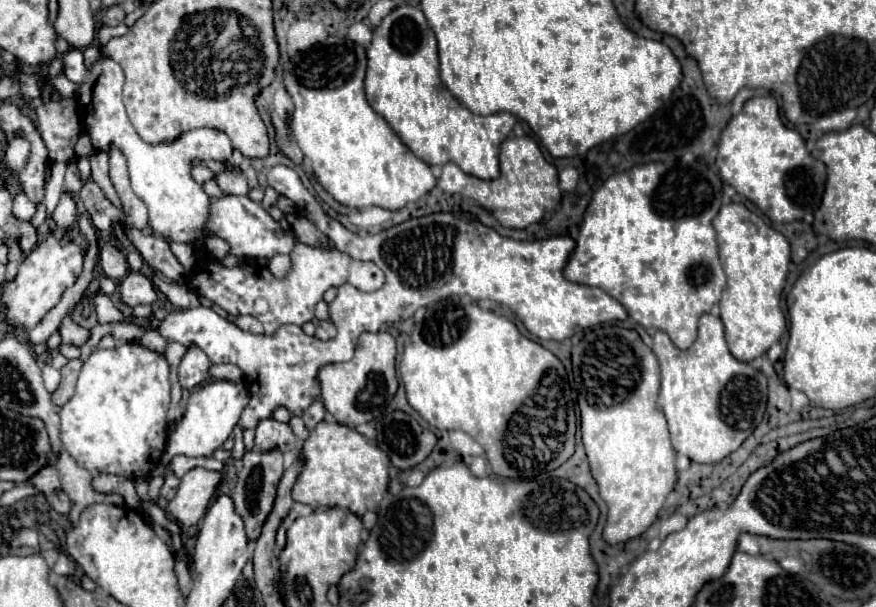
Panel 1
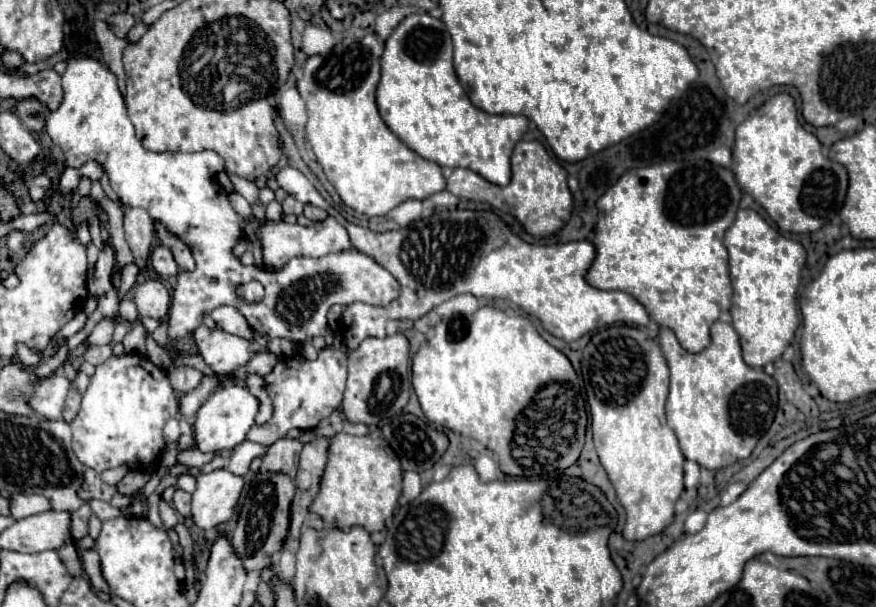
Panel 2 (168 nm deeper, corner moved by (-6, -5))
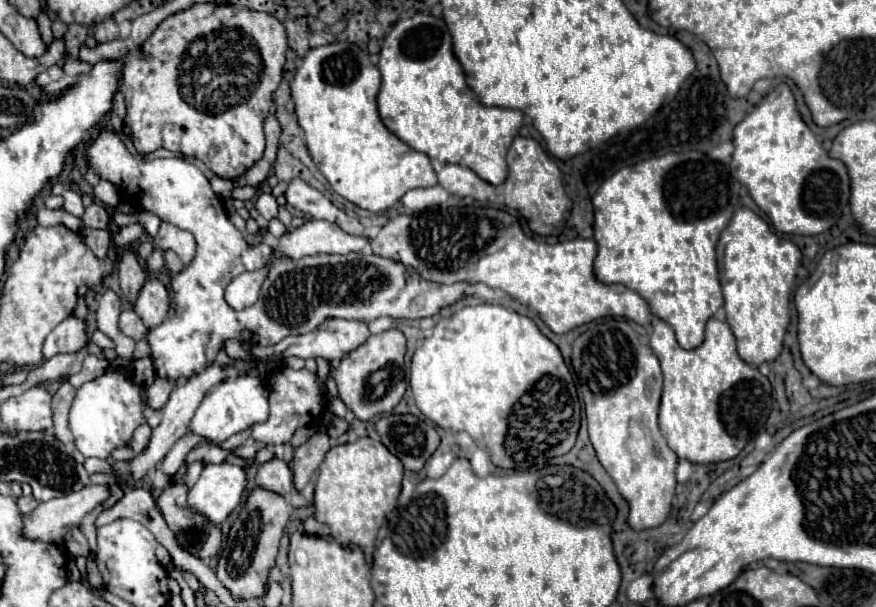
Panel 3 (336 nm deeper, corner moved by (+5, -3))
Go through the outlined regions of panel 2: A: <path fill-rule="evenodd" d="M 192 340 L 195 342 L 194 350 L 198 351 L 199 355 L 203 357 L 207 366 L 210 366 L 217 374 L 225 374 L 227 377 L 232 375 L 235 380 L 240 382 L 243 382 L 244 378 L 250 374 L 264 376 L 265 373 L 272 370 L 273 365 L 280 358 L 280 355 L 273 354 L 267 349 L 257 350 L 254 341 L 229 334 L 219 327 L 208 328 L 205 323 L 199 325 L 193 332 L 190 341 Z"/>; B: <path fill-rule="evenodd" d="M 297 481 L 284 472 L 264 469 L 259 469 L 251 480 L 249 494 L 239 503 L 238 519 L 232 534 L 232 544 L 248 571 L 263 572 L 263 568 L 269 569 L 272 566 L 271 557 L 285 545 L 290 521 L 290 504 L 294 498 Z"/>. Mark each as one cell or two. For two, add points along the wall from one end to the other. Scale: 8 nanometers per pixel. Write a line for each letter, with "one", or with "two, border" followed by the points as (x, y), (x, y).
A: two, border (258, 350), (250, 360), (239, 367), (232, 375)
B: one

